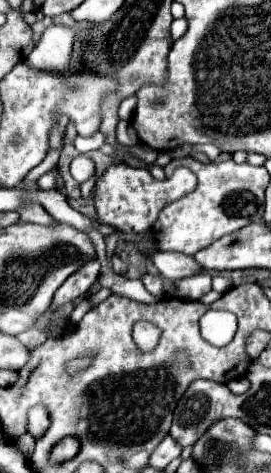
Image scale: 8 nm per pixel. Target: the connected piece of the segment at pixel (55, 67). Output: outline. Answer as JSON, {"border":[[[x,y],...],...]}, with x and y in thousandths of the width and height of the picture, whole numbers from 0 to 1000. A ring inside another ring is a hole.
{"border":[[[185,53],[155,70],[125,108],[96,121],[118,142],[170,150],[244,150],[280,66],[244,53]]]}

